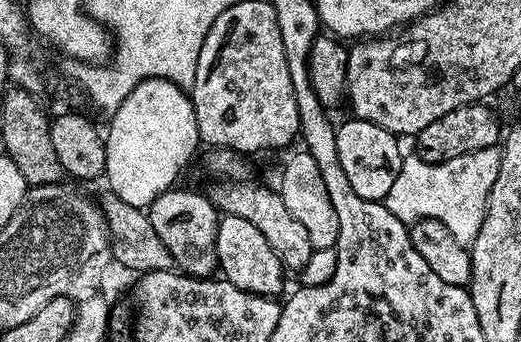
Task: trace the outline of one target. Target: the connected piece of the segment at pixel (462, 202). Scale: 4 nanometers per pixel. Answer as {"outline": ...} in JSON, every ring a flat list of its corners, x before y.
{"outline":[[498,148,473,151,440,165,425,163,414,155,404,156,401,171,397,171,397,179,389,190,386,207,405,223,414,223,423,217,437,219,445,223,449,231,453,231,453,239,470,246,477,231,481,231,489,191,493,191,502,158,503,154]]}

